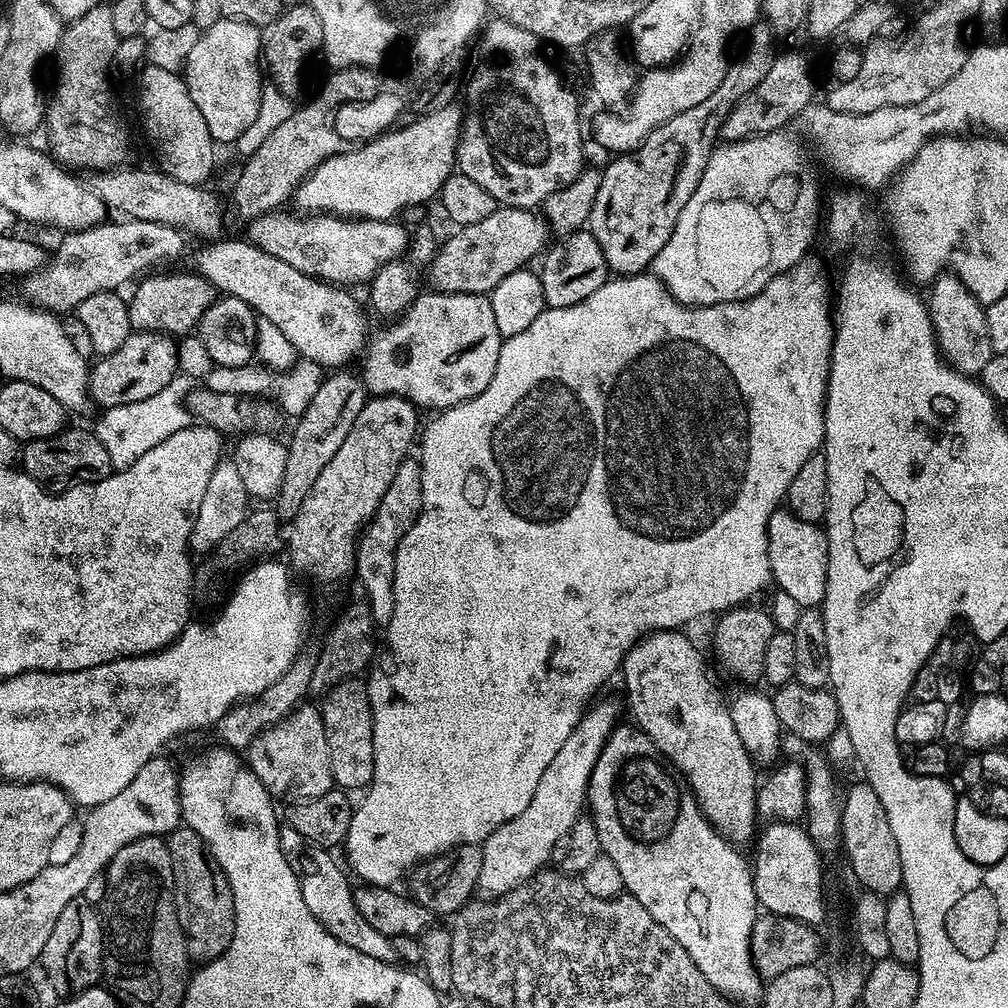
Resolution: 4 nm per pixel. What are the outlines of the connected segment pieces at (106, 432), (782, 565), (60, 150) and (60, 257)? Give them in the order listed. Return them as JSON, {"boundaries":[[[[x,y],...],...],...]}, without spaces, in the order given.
{"boundaries":[[[[177,374],[165,388],[158,390],[158,394],[150,394],[150,398],[142,398],[142,402],[126,402],[126,406],[105,408],[99,413],[100,421],[94,425],[94,431],[110,454],[113,469],[134,466],[146,450],[154,450],[158,442],[170,438],[170,434],[178,434],[178,430],[193,423],[194,417],[186,403],[189,391],[189,381]]],[[[778,510],[768,523],[768,564],[772,568],[772,580],[781,592],[790,594],[801,608],[823,605],[828,581],[828,534],[820,524],[811,524],[798,518],[793,512]]],[[[101,2],[94,10],[86,10],[82,18],[71,21],[60,35],[60,44],[55,50],[56,89],[50,92],[46,104],[43,127],[48,128],[47,151],[53,160],[72,170],[92,168],[107,170],[123,165],[132,148],[132,136],[128,133],[128,124],[120,113],[120,104],[112,93],[112,84],[108,81],[108,70],[113,67],[115,51],[118,50],[120,35],[114,26],[114,14],[107,3]]],[[[131,218],[121,221],[121,224],[105,222],[92,228],[69,231],[65,235],[68,237],[57,246],[56,253],[51,253],[48,263],[37,272],[29,272],[23,277],[23,299],[37,308],[64,314],[75,310],[81,302],[90,298],[90,294],[115,292],[123,289],[123,284],[131,285],[137,278],[155,269],[152,268],[155,264],[174,259],[184,248],[185,233],[179,227]]]]}

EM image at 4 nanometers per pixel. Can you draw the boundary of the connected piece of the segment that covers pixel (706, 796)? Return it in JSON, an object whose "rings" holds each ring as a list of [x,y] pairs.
{"rings":[[[657,630],[639,640],[635,646],[624,656],[624,663],[622,665],[622,677],[624,676],[624,688],[628,691],[628,708],[632,711],[635,727],[639,728],[641,732],[645,732],[654,742],[654,746],[664,756],[664,759],[669,761],[679,775],[684,777],[684,783],[692,792],[692,797],[696,799],[696,805],[702,810],[702,814],[708,821],[716,827],[716,833],[723,836],[729,844],[737,846],[744,846],[748,839],[755,837],[758,832],[758,817],[756,815],[756,789],[758,787],[758,779],[756,780],[756,768],[752,765],[752,756],[749,745],[742,742],[742,738],[738,738],[738,730],[734,730],[734,718],[732,717],[732,710],[729,701],[724,700],[722,693],[716,689],[714,681],[708,677],[708,668],[704,665],[704,660],[700,657],[700,652],[691,644],[690,641],[684,637],[685,633],[680,630]]]}

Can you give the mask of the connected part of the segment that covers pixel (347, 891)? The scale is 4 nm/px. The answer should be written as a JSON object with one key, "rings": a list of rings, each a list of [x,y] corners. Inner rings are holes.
{"rings":[[[290,826],[281,827],[280,845],[282,854],[286,854],[286,862],[290,862],[290,866],[296,872],[302,890],[302,899],[306,901],[310,914],[314,914],[314,918],[318,918],[318,922],[322,922],[322,926],[326,926],[326,930],[334,934],[334,938],[346,942],[346,946],[358,948],[362,944],[360,936],[370,938],[376,936],[374,926],[370,926],[370,922],[366,922],[366,918],[358,914],[358,906],[352,897],[353,885],[348,885],[349,877],[345,869],[342,864],[340,869],[339,862],[328,853],[331,851],[327,847],[306,839],[302,834],[298,834],[298,830]]]}

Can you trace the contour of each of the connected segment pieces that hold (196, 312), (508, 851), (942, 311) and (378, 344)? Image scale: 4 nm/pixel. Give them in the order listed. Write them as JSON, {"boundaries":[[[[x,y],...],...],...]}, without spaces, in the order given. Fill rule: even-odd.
{"boundaries":[[[[195,271],[168,272],[165,276],[152,275],[156,274],[145,275],[131,289],[132,296],[128,300],[130,322],[137,332],[191,333],[199,325],[202,314],[206,314],[209,306],[218,299],[218,289]]],[[[604,700],[595,704],[581,716],[562,750],[558,750],[550,766],[546,766],[546,774],[542,774],[542,779],[538,781],[538,790],[534,790],[534,798],[530,798],[526,810],[522,810],[516,818],[510,818],[510,822],[498,826],[483,840],[482,874],[476,883],[481,897],[505,896],[511,888],[517,888],[535,876],[547,865],[544,863],[552,860],[554,846],[567,837],[581,815],[580,807],[583,809],[586,804],[590,774],[606,746],[608,736],[618,724],[614,701]]],[[[951,274],[937,275],[926,292],[928,313],[936,332],[940,355],[964,376],[975,377],[994,355],[990,346],[990,333],[986,330],[985,305],[970,294],[968,287]],[[932,288],[932,289],[931,289]]],[[[428,290],[425,296],[424,293],[417,295],[416,301],[389,324],[392,325],[382,329],[369,342],[368,353],[364,356],[362,379],[369,393],[401,396],[421,409],[443,410],[482,394],[482,390],[490,386],[490,378],[494,378],[494,370],[498,366],[502,337],[494,322],[493,307],[487,295]]]]}

